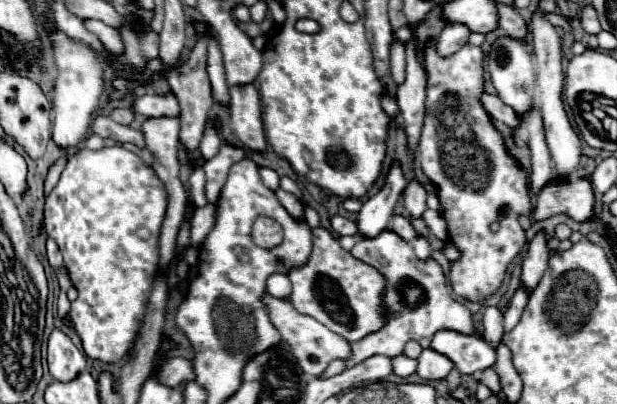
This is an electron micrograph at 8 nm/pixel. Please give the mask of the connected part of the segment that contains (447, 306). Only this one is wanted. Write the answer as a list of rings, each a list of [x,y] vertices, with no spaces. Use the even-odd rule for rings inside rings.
[[[385,230],[377,238],[363,238],[353,246],[351,254],[359,260],[365,260],[365,264],[371,264],[373,268],[377,268],[377,272],[381,272],[381,276],[385,276],[385,324],[377,332],[365,336],[365,340],[357,340],[357,344],[349,342],[351,356],[347,360],[333,360],[319,378],[331,378],[375,354],[393,358],[403,352],[409,340],[415,340],[423,348],[429,348],[429,340],[437,330],[449,328],[465,334],[475,334],[471,312],[451,298],[441,266],[435,260],[417,260],[413,248],[397,234]]]

